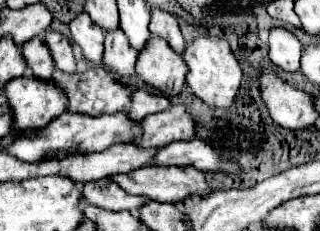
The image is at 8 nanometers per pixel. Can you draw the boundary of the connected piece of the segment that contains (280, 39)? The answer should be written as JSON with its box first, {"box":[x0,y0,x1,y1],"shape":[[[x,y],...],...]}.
{"box":[270,28,302,72],"shape":[[[270,28],[270,60],[290,72],[300,70],[302,44],[294,32],[286,28]]]}

